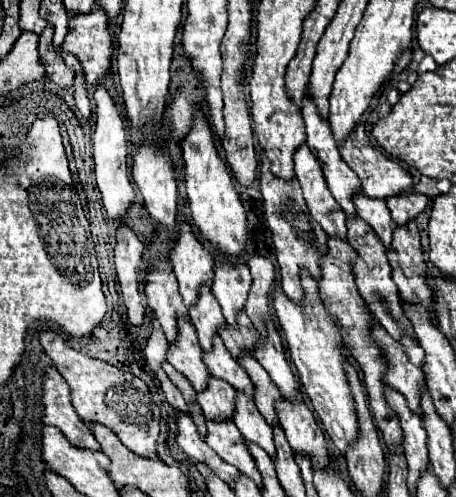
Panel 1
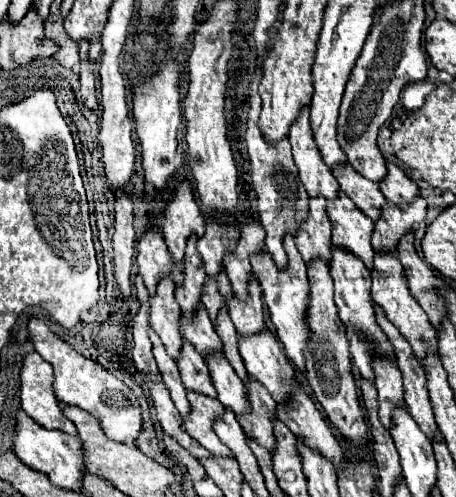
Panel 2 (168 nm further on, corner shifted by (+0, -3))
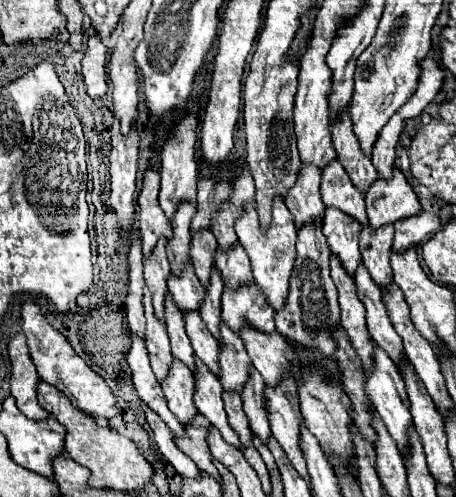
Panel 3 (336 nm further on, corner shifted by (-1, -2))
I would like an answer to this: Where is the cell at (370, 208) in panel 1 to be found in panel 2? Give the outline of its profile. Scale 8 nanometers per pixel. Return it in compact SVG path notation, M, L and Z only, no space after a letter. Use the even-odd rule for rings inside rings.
M349 164L333 168L333 176L337 178L341 192L347 194L363 214L377 222L381 216L381 208L387 202L379 190L379 184L363 178Z

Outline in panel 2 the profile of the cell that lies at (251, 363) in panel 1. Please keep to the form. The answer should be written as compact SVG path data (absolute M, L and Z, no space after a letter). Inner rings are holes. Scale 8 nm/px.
M221 308L219 316L217 316L217 326L215 326L215 330L217 330L219 338L223 340L225 356L227 356L227 360L229 360L229 364L235 368L237 376L239 376L245 384L249 384L249 374L247 374L245 364L243 364L243 358L241 358L241 354L239 354L239 334L237 334L237 330L235 330L231 318L229 318L227 308Z

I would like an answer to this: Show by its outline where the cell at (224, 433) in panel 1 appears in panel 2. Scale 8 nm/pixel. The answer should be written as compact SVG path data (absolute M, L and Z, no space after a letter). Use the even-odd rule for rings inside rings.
M187 392L187 398L191 402L191 414L183 420L187 432L213 456L231 456L231 452L227 452L227 446L213 430L213 424L223 416L223 404L197 392Z

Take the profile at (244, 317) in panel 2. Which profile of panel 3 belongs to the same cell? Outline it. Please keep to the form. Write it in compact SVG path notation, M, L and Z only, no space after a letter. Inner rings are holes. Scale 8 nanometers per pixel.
M236 243L236 247L228 249L228 251L216 251L216 267L222 273L224 285L228 287L240 287L244 283L252 281L252 271L250 271L250 259L246 255L246 251L240 247L240 243Z

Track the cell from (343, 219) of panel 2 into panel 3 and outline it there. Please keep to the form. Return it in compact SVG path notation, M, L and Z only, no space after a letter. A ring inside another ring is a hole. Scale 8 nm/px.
M338 159L328 163L328 167L322 167L320 193L322 193L324 205L336 207L336 209L348 213L350 217L360 221L362 227L368 225L364 195L360 189L356 189L356 185L352 183L352 179L348 177L348 173L344 171L344 167Z

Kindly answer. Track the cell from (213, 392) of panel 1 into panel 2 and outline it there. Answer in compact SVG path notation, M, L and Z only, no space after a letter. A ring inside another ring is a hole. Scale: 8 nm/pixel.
M187 340L183 342L183 352L181 352L181 358L177 364L179 364L181 378L183 378L183 384L187 390L217 398L215 386L211 384L211 374L207 372L205 358L199 352L195 352L195 348L191 348L191 344Z

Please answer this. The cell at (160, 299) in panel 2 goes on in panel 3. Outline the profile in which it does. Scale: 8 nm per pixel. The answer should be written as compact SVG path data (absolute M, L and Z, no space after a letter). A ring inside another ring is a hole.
M160 237L160 243L152 249L152 255L144 259L144 279L152 293L154 313L160 321L164 321L164 295L168 291L166 279L170 273L168 257L166 257L166 237Z

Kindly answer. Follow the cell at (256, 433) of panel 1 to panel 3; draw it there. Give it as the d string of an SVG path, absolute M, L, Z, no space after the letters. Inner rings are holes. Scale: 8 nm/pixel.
M188 311L188 315L184 315L184 321L186 321L186 333L192 341L194 353L204 361L204 365L214 375L218 375L218 355L220 355L218 341L212 335L208 335L208 329L204 327L204 321L200 319L198 311Z

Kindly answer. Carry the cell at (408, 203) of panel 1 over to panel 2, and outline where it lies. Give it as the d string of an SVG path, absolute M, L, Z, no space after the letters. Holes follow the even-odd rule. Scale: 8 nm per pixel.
M387 164L389 174L387 178L381 180L381 192L383 196L393 202L393 204L405 204L411 202L415 198L419 198L419 186L405 176L405 172L401 168L397 168L395 164Z

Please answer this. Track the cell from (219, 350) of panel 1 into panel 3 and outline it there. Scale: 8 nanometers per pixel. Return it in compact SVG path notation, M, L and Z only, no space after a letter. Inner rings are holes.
M192 267L184 271L184 275L168 275L168 291L172 293L176 305L180 311L200 309L200 301L204 299L204 287L200 287L200 281L196 279L196 273Z

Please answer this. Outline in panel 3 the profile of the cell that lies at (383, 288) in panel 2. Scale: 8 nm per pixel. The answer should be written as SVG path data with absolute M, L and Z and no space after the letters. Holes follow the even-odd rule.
M364 227L360 233L362 261L368 267L378 287L384 287L384 283L392 279L392 267L390 267L392 239L394 239L394 227L380 227L380 231L376 231L374 227Z

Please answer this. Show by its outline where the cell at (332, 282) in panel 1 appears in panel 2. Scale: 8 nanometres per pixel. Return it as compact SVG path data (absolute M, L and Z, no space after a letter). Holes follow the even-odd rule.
M323 196L309 200L309 218L303 222L295 236L297 250L301 252L305 264L313 260L323 260L331 264L331 220L327 216L327 200Z

